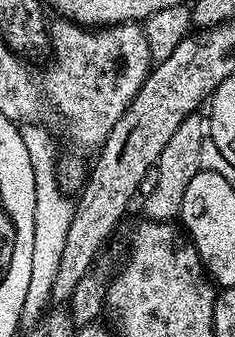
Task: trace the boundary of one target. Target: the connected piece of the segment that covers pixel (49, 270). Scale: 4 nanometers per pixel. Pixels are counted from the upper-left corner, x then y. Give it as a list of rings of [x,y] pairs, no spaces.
[[[43,124],[20,126],[22,144],[26,144],[26,152],[30,155],[30,168],[34,168],[34,257],[30,263],[30,288],[26,288],[29,311],[43,311],[49,305],[54,276],[58,276],[58,263],[62,260],[62,248],[66,248],[66,232],[70,232],[70,220],[76,211],[69,191],[62,188],[61,179],[60,182],[56,179],[56,144],[52,134],[53,131]]]

